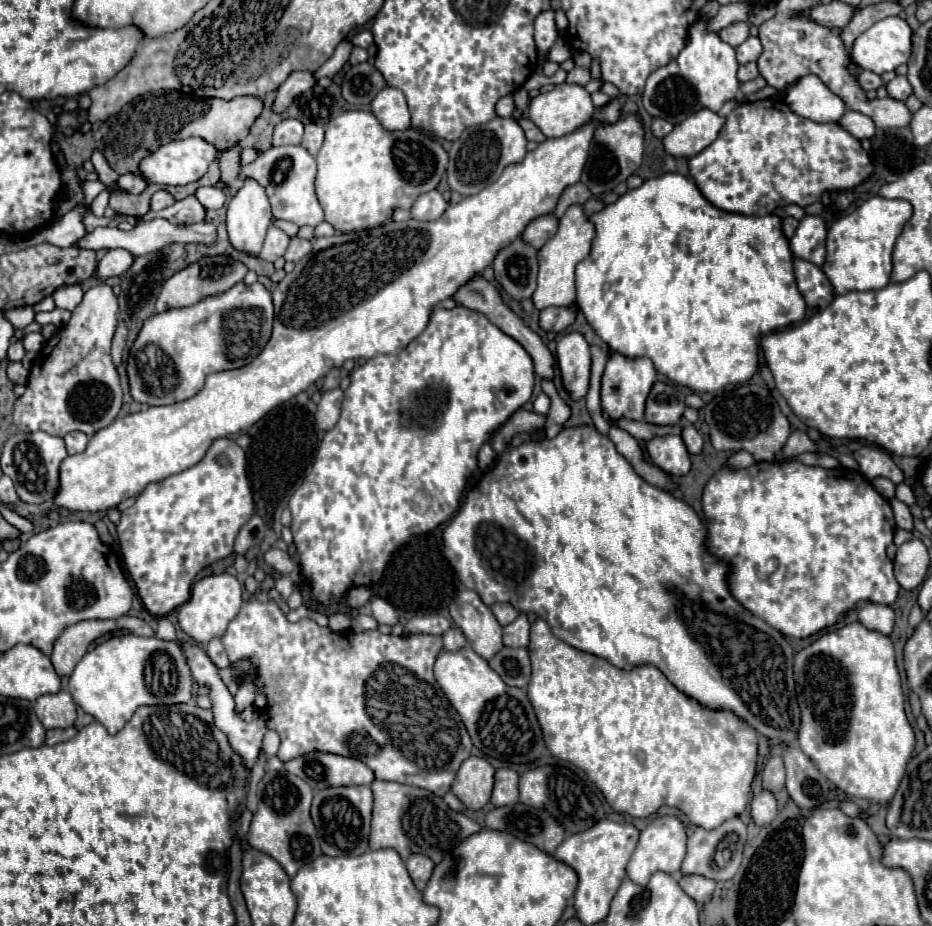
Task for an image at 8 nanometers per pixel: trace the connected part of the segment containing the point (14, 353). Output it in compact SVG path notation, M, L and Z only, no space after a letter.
M18 331L18 335L16 335L16 343L12 343L10 345L10 349L8 349L8 359L10 361L20 361L22 357L24 357L24 345L22 345L22 337L24 337L24 333L22 331Z

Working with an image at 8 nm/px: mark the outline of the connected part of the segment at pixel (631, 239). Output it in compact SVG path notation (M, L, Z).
M666 173L662 177L654 177L642 183L642 187L626 191L616 203L608 205L604 211L594 213L590 221L596 227L596 237L592 241L590 255L578 263L576 267L576 305L586 315L588 323L594 327L596 335L616 353L626 357L648 357L654 363L654 369L666 375L670 381L690 387L696 393L718 392L726 387L735 387L746 383L758 369L758 351L760 351L760 335L768 335L776 329L788 327L804 319L806 303L802 293L798 291L794 277L794 255L788 247L788 239L782 233L782 219L778 215L754 217L728 213L714 207L704 195L698 191L696 183L680 173Z

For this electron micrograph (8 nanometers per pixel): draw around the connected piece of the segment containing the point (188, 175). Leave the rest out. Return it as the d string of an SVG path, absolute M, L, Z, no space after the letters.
M188 137L188 139L180 139L180 141L170 141L160 145L156 151L148 153L138 169L140 173L146 177L148 183L156 183L156 185L188 185L198 181L210 167L212 161L216 161L220 157L220 151L204 141L202 137Z

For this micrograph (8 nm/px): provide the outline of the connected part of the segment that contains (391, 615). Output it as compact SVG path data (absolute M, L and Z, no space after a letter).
M376 597L376 599L372 599L370 607L372 607L372 615L374 615L374 619L378 623L388 623L388 625L396 625L398 623L398 613L388 601Z

